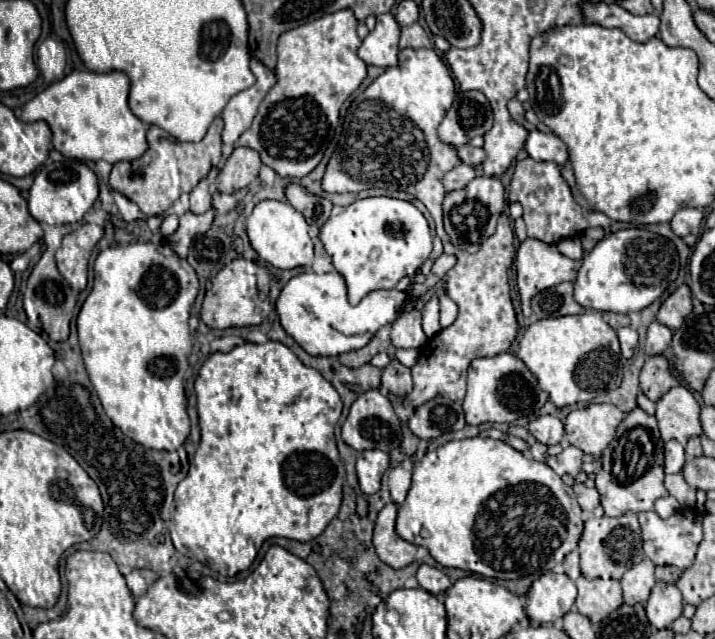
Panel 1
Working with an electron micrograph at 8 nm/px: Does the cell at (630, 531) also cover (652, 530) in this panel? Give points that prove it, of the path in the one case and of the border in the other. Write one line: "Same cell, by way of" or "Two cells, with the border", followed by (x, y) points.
Two cells, with the border (638, 514), (638, 520), (641, 526), (642, 533), (643, 551), (646, 555), (646, 558)

